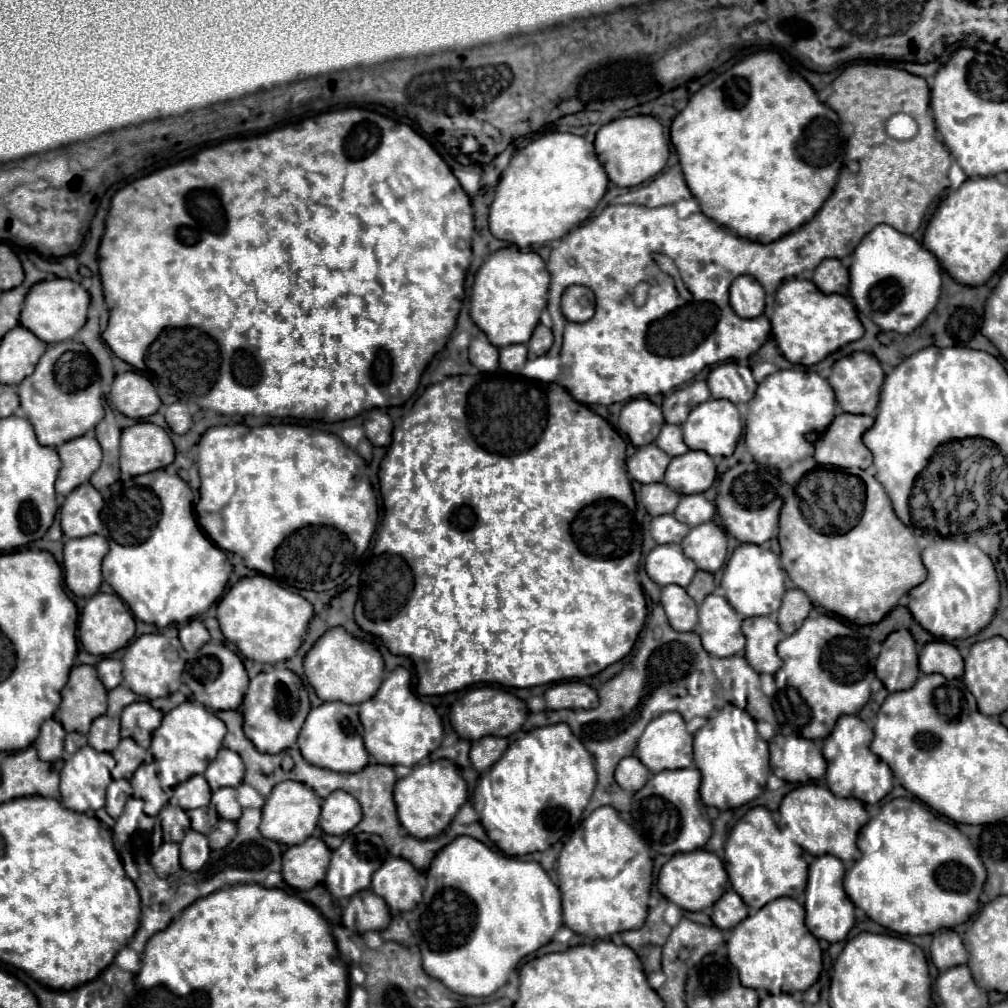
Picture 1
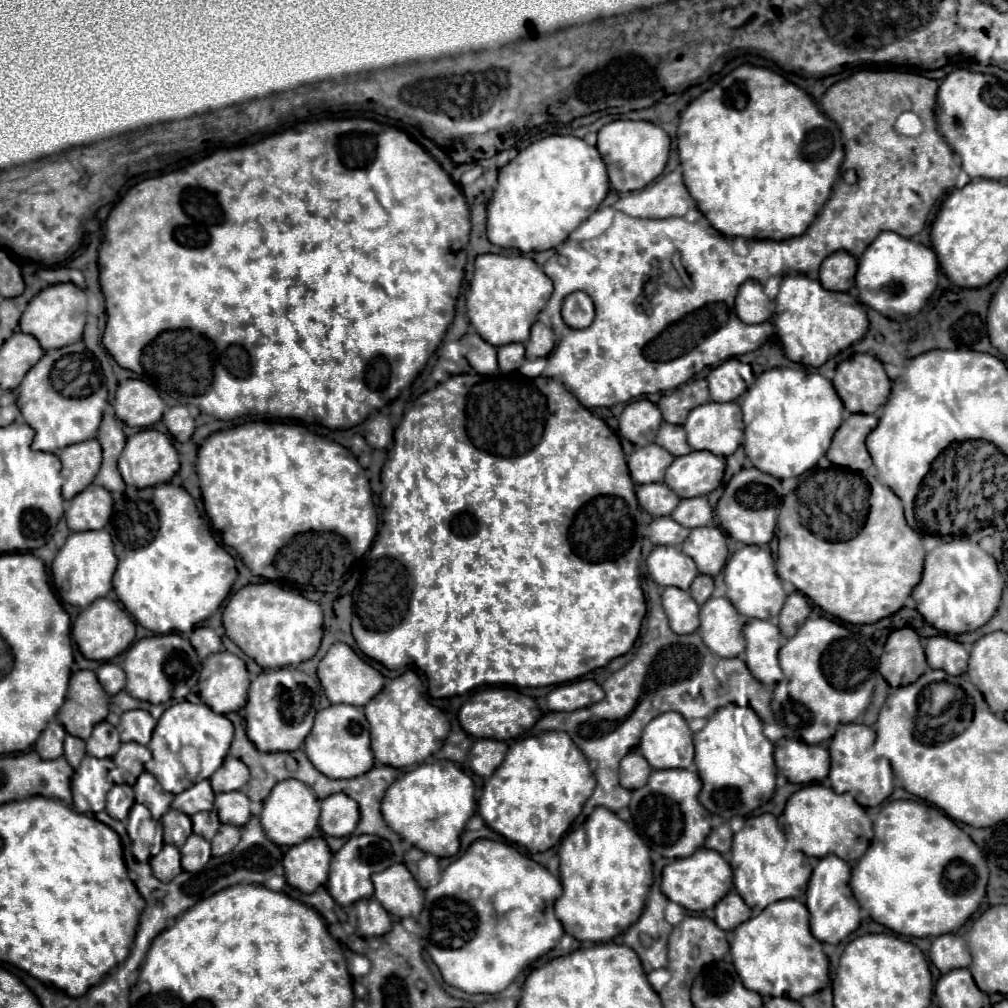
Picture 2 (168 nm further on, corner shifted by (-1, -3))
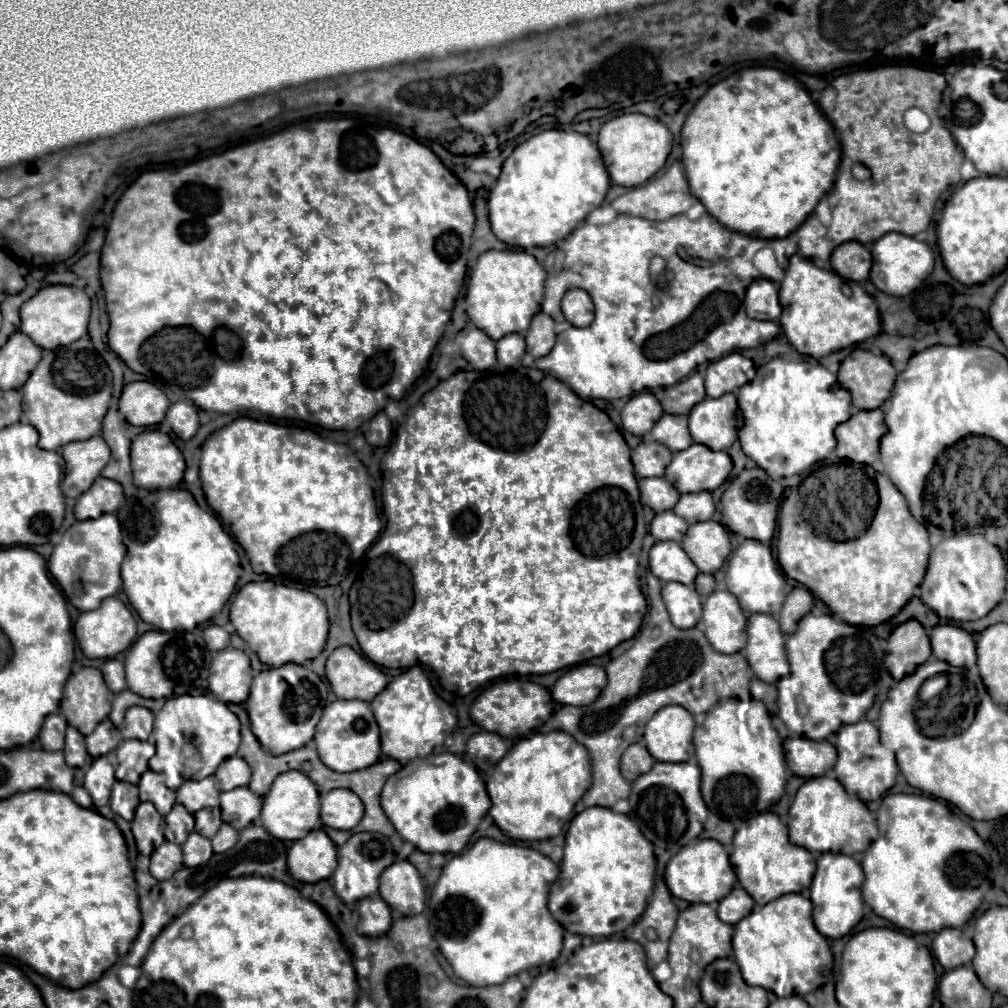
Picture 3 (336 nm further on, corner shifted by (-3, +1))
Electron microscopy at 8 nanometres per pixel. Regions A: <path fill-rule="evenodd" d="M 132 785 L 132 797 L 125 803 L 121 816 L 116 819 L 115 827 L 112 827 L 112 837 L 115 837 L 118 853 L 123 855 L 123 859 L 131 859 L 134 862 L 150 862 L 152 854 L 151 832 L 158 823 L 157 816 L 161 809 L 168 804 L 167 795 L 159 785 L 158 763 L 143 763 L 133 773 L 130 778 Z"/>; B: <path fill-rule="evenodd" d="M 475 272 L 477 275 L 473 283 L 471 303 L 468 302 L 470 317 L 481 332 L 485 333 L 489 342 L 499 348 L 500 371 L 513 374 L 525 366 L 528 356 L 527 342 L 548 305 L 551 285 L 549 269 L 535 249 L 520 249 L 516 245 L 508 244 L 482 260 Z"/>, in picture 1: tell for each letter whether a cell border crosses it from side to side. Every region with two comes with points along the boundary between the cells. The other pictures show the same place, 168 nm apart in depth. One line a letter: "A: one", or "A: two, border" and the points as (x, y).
A: two, border (132, 796), (140, 798), (143, 801), (143, 809), (149, 815), (156, 817)
B: two, border (526, 344), (513, 343), (499, 348)

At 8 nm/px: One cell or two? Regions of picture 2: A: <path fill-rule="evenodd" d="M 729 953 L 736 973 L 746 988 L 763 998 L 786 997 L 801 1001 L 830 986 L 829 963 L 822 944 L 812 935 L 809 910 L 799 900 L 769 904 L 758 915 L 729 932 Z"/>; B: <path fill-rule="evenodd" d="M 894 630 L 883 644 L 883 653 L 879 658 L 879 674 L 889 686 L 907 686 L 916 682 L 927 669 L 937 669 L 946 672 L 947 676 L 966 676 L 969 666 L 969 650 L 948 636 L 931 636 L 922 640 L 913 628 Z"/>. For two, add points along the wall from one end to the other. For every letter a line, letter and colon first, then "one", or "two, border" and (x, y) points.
A: one
B: two, border (923, 640), (924, 655), (929, 667)

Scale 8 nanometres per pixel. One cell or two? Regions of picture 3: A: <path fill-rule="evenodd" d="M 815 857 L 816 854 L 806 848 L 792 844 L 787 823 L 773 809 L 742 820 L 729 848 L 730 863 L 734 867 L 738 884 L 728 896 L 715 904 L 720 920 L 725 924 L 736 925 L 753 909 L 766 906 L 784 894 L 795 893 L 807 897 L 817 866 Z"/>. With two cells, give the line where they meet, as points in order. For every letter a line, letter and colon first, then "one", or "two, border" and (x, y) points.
A: two, border (738, 883), (751, 897), (756, 907)

